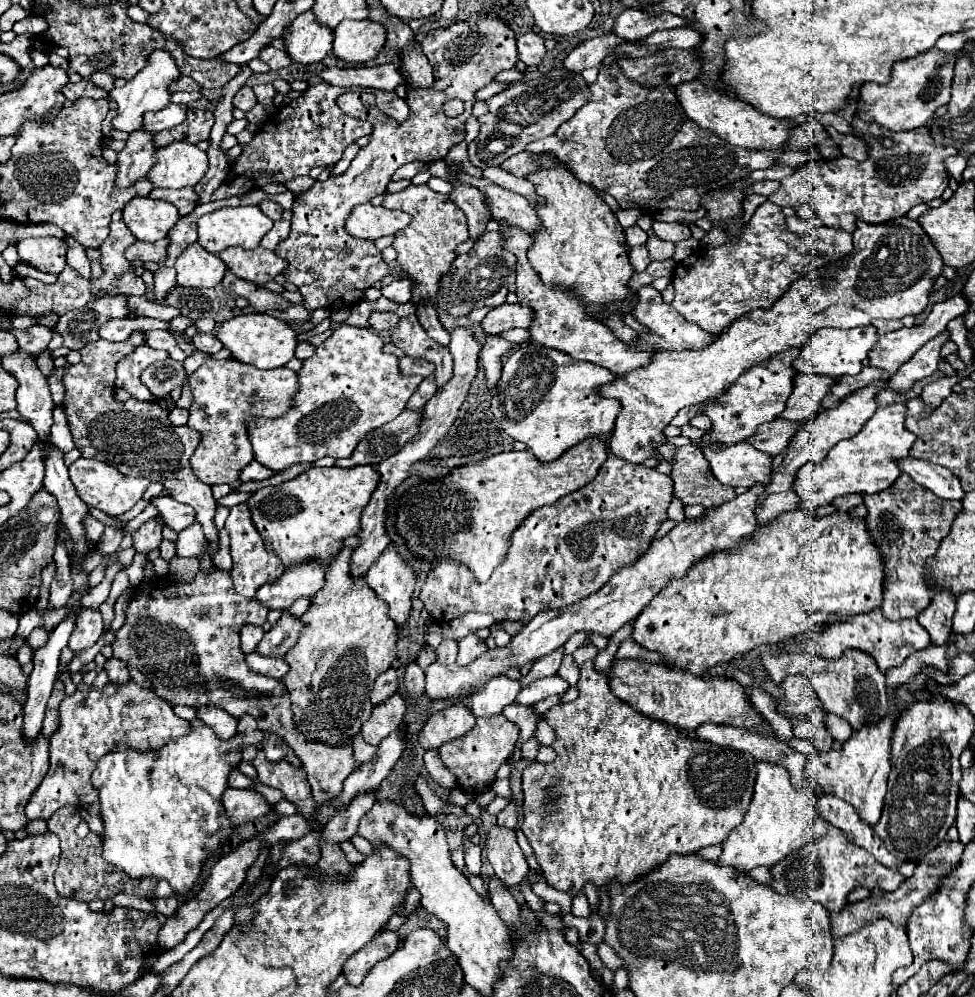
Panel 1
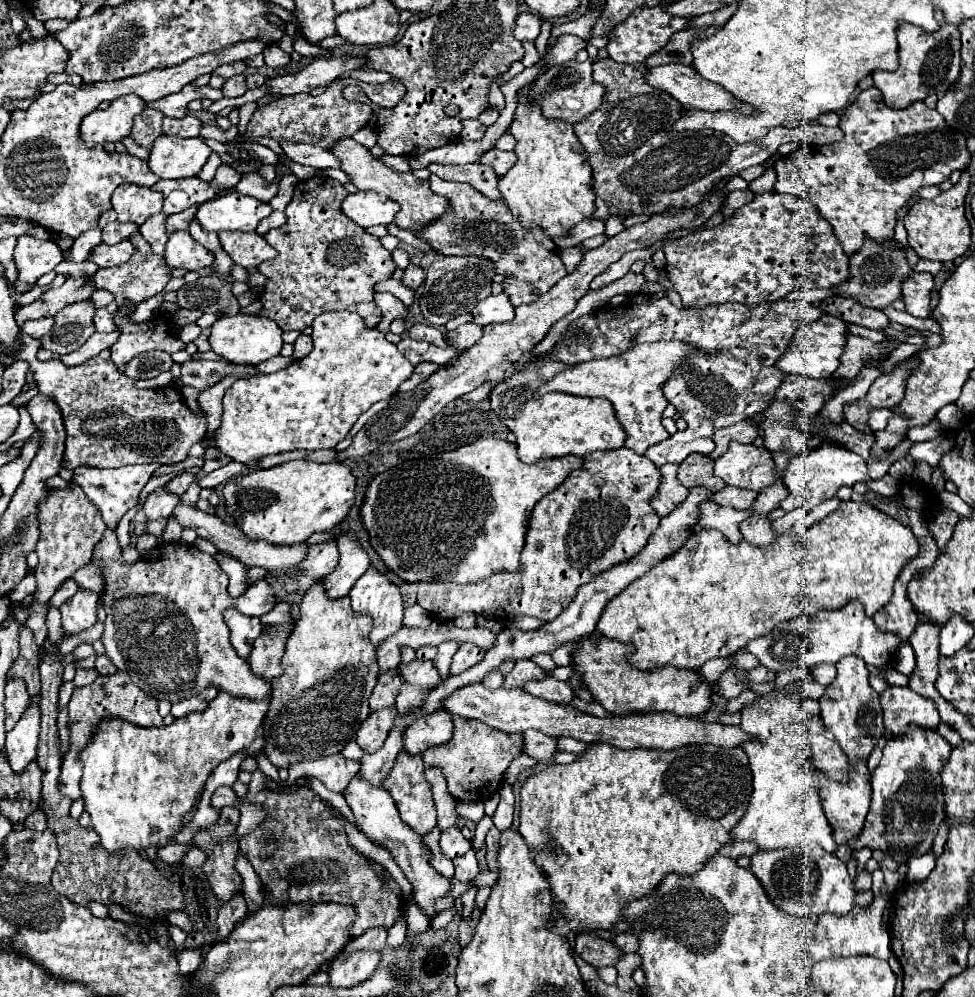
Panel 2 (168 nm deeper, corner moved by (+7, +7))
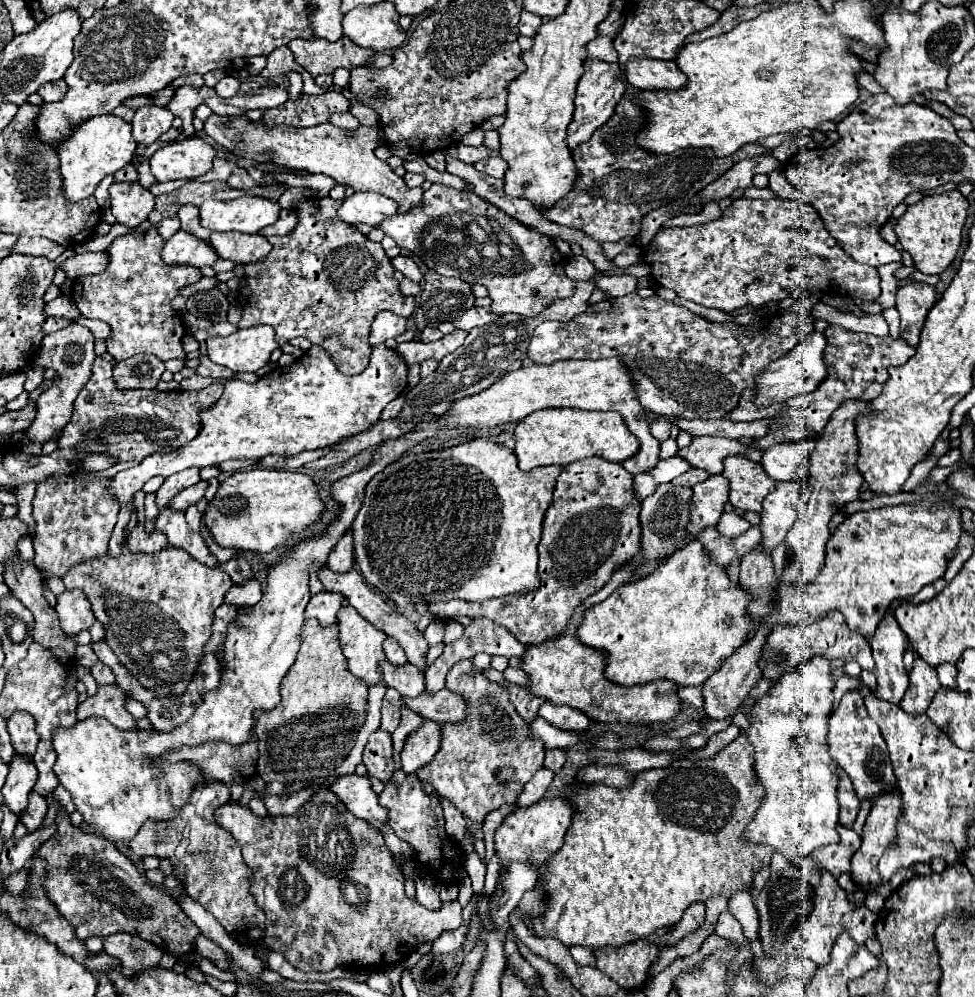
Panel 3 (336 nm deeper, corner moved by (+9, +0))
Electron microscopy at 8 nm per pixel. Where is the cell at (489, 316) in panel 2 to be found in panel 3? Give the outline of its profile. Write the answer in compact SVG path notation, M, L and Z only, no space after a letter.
M471 307L467 309L461 317L457 317L453 321L453 325L457 329L463 329L463 331L471 331L473 327L479 327L479 325L485 325L485 323L493 323L497 321L499 315L491 313L487 307Z

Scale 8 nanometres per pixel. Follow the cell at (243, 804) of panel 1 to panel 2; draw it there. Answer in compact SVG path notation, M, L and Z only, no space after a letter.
M171 842L171 844L167 844L165 848L159 848L157 854L159 854L161 860L173 864L173 862L181 862L181 860L185 858L185 854L187 854L193 846L195 846L193 842L191 842L191 844L177 844L177 842Z

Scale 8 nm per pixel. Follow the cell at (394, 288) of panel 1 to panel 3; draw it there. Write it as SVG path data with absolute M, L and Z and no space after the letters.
M381 311L373 325L371 325L371 335L369 335L369 343L371 345L379 345L379 343L385 343L385 339L389 337L397 337L405 331L405 325L407 325L407 319L391 313L391 311Z

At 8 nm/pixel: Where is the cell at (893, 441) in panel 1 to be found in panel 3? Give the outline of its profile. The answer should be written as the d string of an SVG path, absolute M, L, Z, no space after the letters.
M781 481L777 489L765 497L761 511L761 533L763 541L759 547L771 555L773 549L787 537L797 521L797 501L801 499L803 485L795 481Z

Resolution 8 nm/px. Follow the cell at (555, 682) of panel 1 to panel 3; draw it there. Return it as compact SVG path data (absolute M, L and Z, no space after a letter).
M545 701L545 703L541 705L539 715L541 715L547 723L555 725L557 729L567 729L567 731L579 731L579 733L583 733L583 731L587 731L589 725L591 725L589 717L583 715L583 711L573 709L573 707L569 707L569 705L555 705L555 703L549 703L549 701Z

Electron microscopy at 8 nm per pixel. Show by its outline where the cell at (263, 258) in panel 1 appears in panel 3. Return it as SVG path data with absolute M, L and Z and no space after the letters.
M239 231L211 233L209 241L221 259L231 259L239 265L245 265L249 261L259 261L267 257L271 251L271 243L259 233L255 235L245 235Z

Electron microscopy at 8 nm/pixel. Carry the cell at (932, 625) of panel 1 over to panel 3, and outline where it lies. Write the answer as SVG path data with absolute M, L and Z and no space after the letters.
M917 657L913 663L913 669L909 673L909 679L911 679L911 685L901 701L901 709L911 715L925 713L927 707L931 705L935 693L941 689L937 673L931 665L925 665L925 661L921 661L921 657Z

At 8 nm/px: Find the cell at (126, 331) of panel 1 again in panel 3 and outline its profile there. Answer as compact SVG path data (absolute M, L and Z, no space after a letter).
M79 317L77 319L77 323L79 325L83 325L83 327L87 327L97 339L107 339L109 337L109 325L105 323L105 321L97 321L97 319L85 319L85 317Z

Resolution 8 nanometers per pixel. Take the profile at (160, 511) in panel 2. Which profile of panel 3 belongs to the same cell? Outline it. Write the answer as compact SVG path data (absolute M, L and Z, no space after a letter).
M195 467L183 469L183 471L173 473L171 477L167 477L165 483L161 485L161 489L157 491L157 505L159 505L159 509L167 509L165 505L167 505L177 493L181 493L183 489L195 485L199 479L201 479L201 477L199 477L199 469L195 469Z

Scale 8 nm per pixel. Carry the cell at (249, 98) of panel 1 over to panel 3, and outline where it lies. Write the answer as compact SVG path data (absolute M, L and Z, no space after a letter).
M227 75L227 77L223 77L223 79L215 85L215 91L217 91L219 97L233 97L233 95L239 91L239 85L241 85L239 79Z

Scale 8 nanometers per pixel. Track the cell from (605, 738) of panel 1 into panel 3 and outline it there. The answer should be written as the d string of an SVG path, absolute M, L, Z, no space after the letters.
M739 733L739 737L731 745L727 745L721 753L717 753L713 759L707 759L707 761L675 761L667 769L641 771L641 773L635 775L633 785L627 787L627 789L621 789L621 791L611 789L611 787L601 785L601 783L575 785L571 789L571 803L577 807L577 813L573 815L573 823L565 833L565 843L557 853L553 853L549 857L549 861L543 865L543 869L539 869L541 875L539 875L539 881L537 881L537 889L541 889L541 893L543 893L545 911L531 919L535 935L557 939L565 947L573 947L573 945L583 945L583 947L591 947L591 949L623 947L623 945L629 945L629 943L633 943L641 937L655 933L659 927L679 923L685 909L695 901L705 901L711 895L731 897L733 893L737 893L741 889L751 889L753 887L753 875L759 869L769 867L771 857L775 853L769 845L757 845L757 843L745 841L745 835L743 835L745 827L755 817L759 803L763 801L763 785L759 785L759 779L755 777L753 763L755 761L751 761L751 745L747 745L747 737L743 737L743 733Z

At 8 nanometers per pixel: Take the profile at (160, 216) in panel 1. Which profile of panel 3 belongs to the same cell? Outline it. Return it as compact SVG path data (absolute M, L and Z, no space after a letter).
M113 183L109 187L109 199L111 199L111 213L117 219L117 223L139 227L147 221L149 213L155 207L155 197L151 191L141 187L139 183Z

